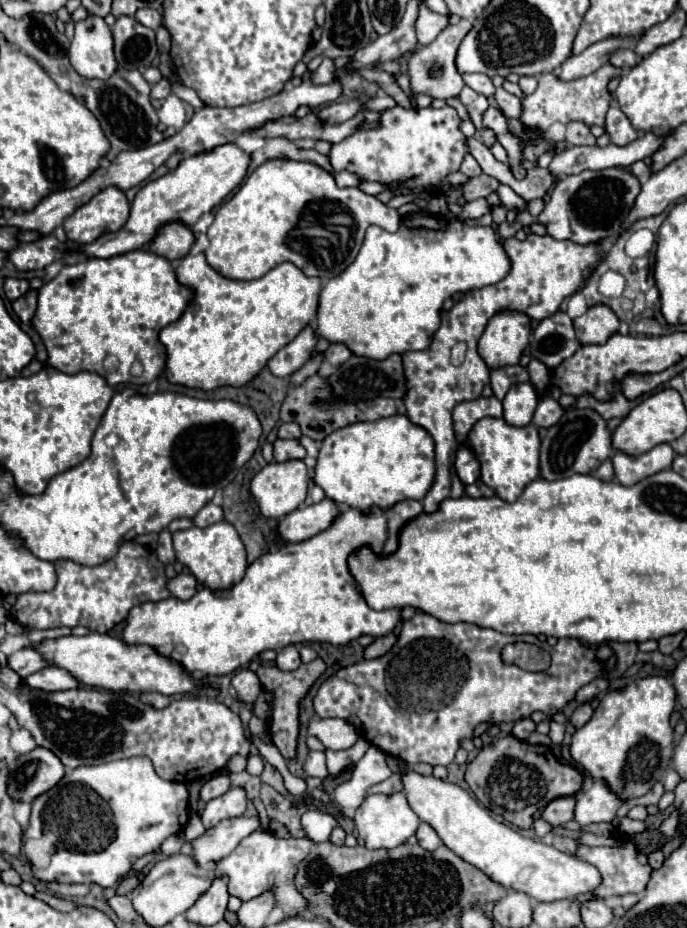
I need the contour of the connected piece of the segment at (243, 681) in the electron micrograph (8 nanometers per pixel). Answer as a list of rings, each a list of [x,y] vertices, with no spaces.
[[[241,670],[241,672],[233,674],[231,686],[237,692],[237,700],[247,704],[249,708],[253,708],[253,704],[257,702],[257,696],[261,692],[261,684],[259,684],[257,674],[251,670]]]

